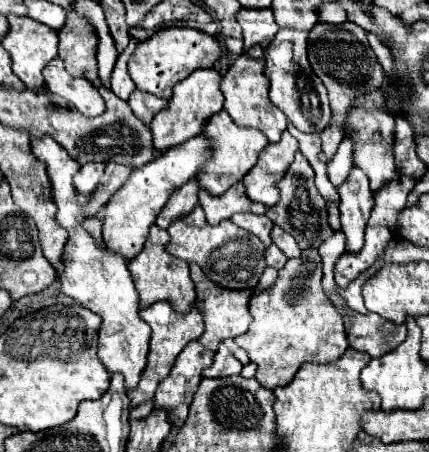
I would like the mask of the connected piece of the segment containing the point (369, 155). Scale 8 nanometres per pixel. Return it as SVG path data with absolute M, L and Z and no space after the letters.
M374 90L372 94L358 98L356 106L352 106L352 112L348 114L348 134L356 138L356 166L362 168L370 178L372 191L378 190L397 175L394 166L394 120L390 114L386 114L380 94L382 90Z

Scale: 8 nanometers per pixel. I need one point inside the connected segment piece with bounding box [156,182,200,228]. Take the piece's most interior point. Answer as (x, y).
(183, 202)

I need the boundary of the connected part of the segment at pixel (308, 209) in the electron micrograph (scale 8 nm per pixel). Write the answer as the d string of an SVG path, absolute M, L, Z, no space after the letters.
M298 152L288 174L280 180L280 202L272 208L268 208L266 216L278 224L280 228L284 228L288 234L294 236L294 240L298 242L298 246L302 250L306 248L320 248L320 244L324 240L328 240L334 232L328 226L328 214L324 210L324 198L320 196L316 184L314 184L314 170L308 164L308 160Z

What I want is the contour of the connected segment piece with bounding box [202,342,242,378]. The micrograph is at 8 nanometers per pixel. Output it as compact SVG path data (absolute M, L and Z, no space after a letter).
M222 342L216 356L214 356L214 364L210 368L204 370L202 376L208 378L220 378L220 376L232 376L232 374L240 374L242 364L234 358L234 354L226 348L226 344Z

